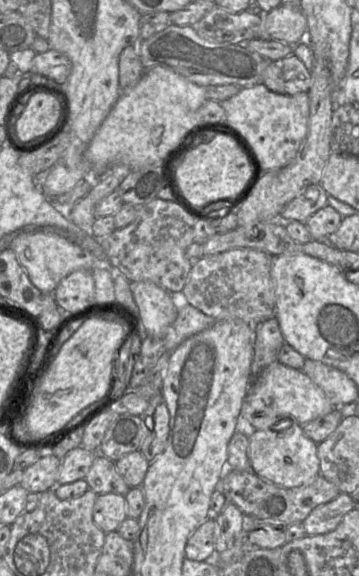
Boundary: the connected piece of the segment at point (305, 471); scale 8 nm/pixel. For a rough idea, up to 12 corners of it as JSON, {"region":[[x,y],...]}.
{"region":[[290,419],[249,436],[252,471],[295,488],[320,475],[318,444]]}

